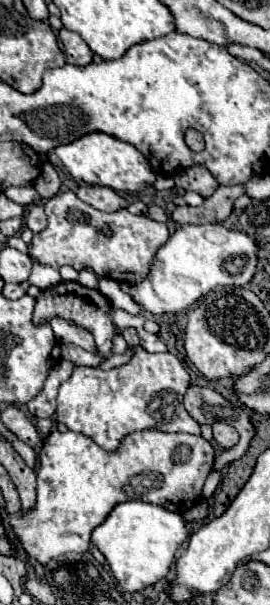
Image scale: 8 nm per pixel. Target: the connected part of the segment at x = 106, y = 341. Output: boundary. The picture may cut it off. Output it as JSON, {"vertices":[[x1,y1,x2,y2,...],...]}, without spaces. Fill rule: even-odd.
{"vertices":[[59,282,47,290,41,290,41,294,35,298,35,310,33,310,33,324,43,324,53,318,69,320,77,326,83,326,93,334,95,340,95,354,101,358,111,358,113,348,113,336,119,334,119,328,111,320,111,302,107,296,103,296,95,288,85,288,79,282]]}

